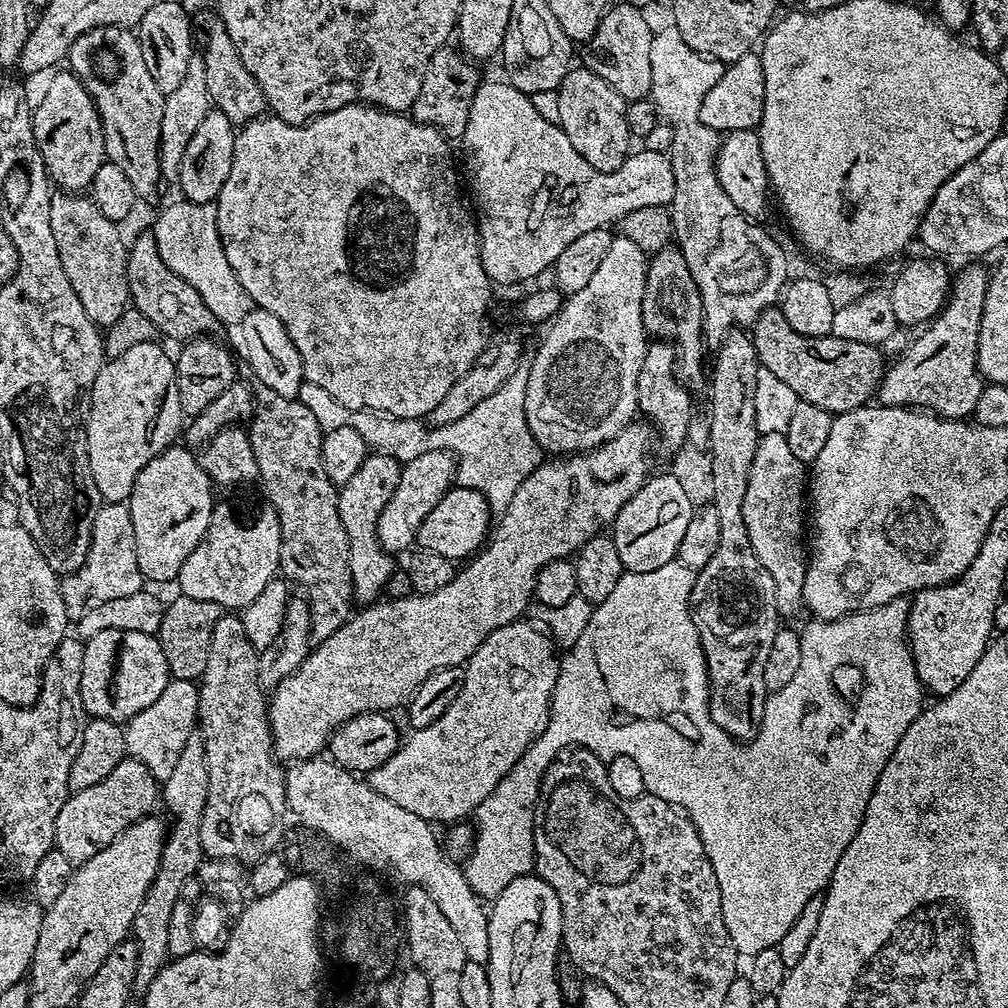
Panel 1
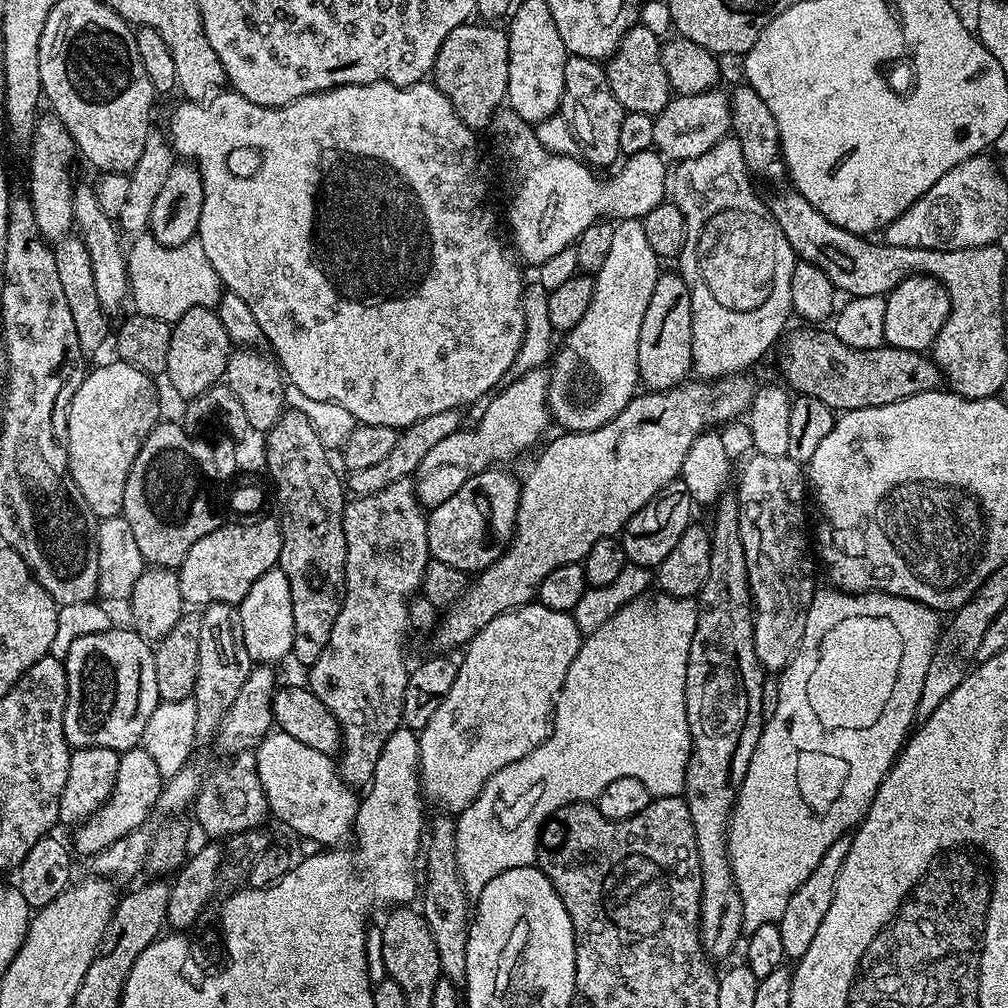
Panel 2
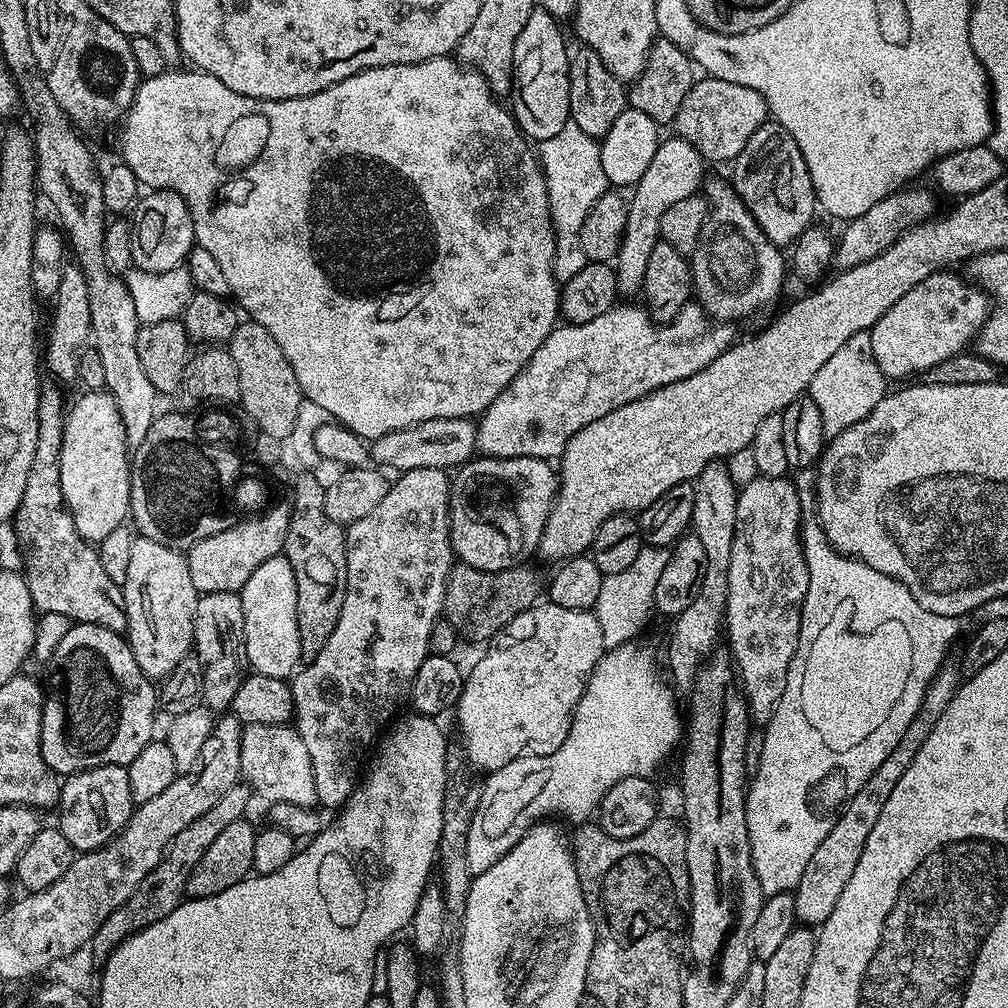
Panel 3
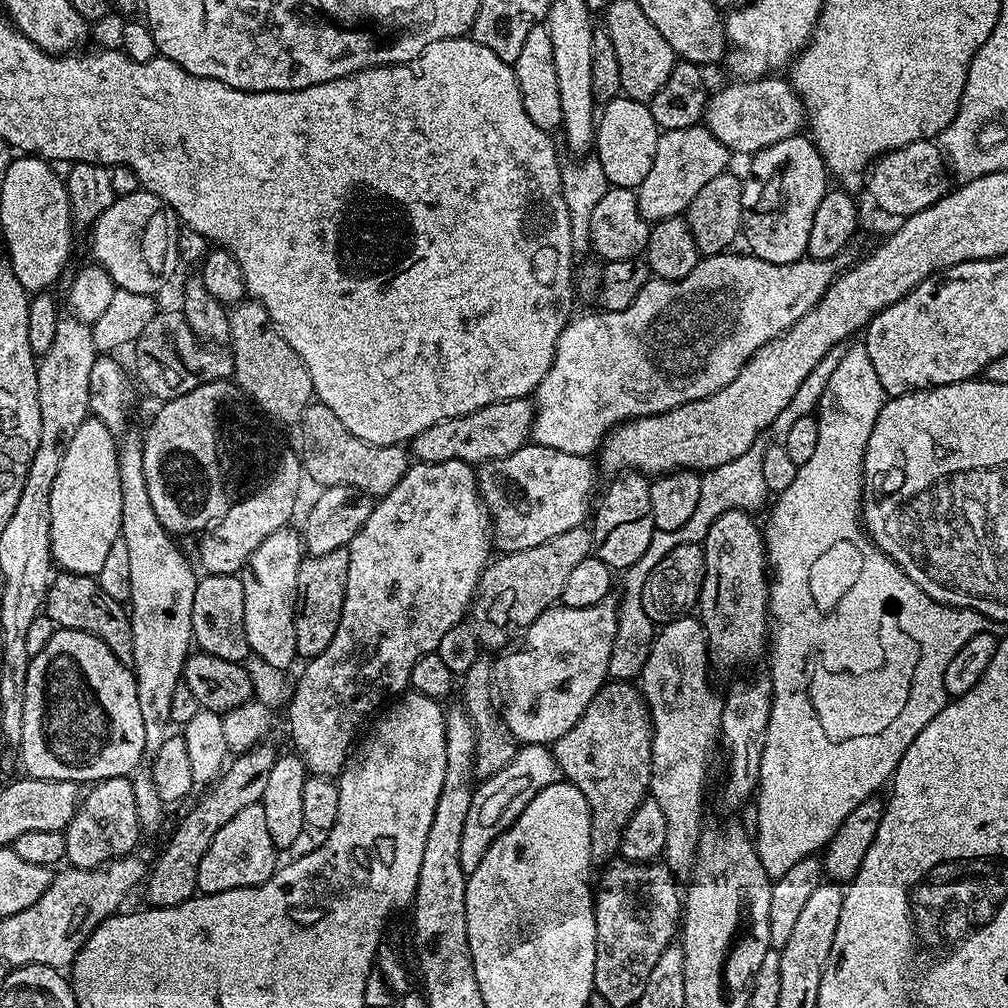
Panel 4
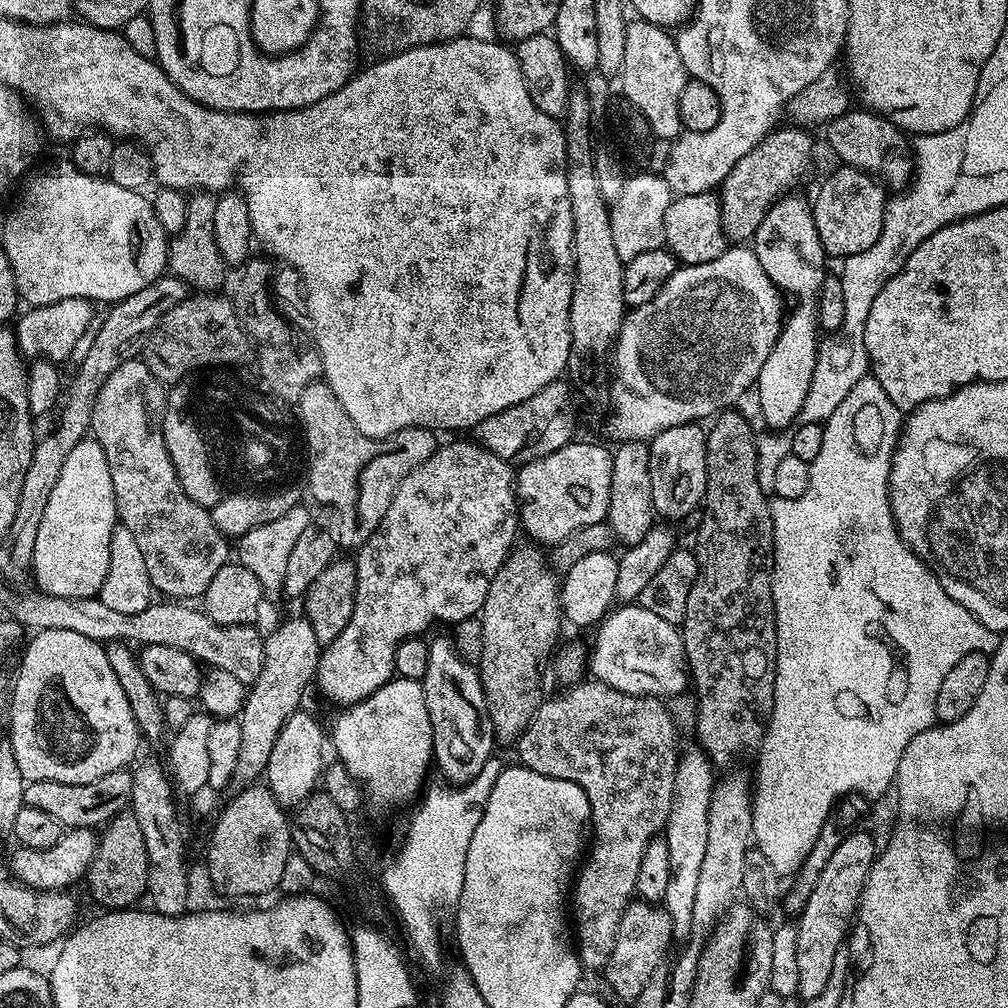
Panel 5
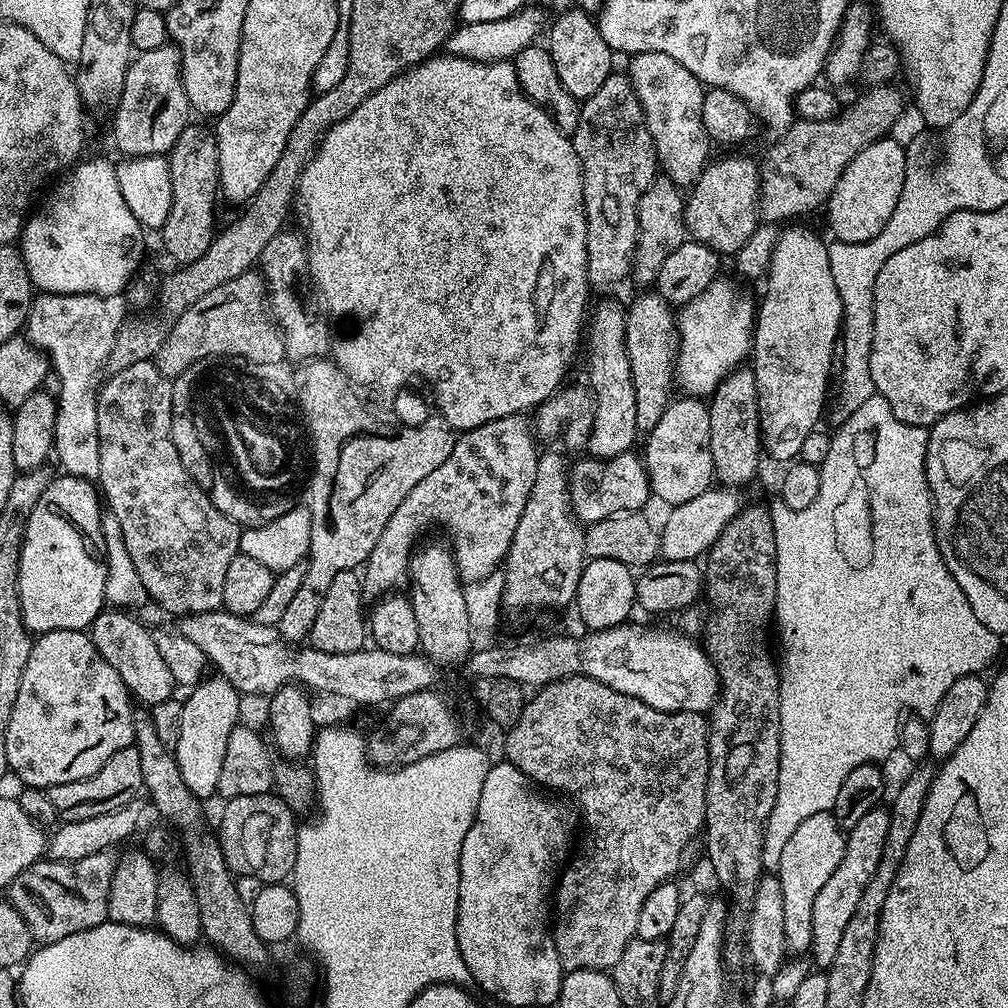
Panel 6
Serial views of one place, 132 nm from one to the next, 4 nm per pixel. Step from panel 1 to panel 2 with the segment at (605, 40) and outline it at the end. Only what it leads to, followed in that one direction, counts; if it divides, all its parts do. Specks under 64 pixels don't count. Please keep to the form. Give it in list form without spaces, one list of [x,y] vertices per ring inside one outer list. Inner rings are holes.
[[[637,22],[622,38],[613,56],[606,61],[610,90],[624,107],[625,113],[637,112],[655,118],[667,106],[674,93],[666,78],[666,66],[662,66],[661,37],[650,34],[646,26]]]

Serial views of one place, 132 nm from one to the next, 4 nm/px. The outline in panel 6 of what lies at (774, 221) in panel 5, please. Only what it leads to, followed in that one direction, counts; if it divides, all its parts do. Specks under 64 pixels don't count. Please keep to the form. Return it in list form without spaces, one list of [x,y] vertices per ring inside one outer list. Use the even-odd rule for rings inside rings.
[[[788,226],[785,232],[781,231],[776,238],[776,245],[774,246],[774,250],[772,251],[772,261],[768,264],[768,270],[766,273],[766,281],[768,280],[768,285],[764,288],[764,301],[759,301],[757,310],[756,310],[756,326],[752,334],[752,351],[750,353],[750,367],[752,373],[754,374],[754,378],[756,379],[756,389],[758,390],[758,410],[760,411],[760,439],[762,441],[763,451],[766,453],[767,459],[768,456],[772,460],[784,460],[783,462],[792,462],[797,459],[800,455],[800,451],[802,450],[802,442],[805,438],[810,435],[810,433],[817,431],[818,425],[816,424],[820,420],[820,415],[824,412],[824,399],[828,396],[828,375],[832,372],[832,367],[834,367],[834,361],[832,359],[832,355],[834,354],[834,344],[837,339],[841,337],[842,334],[842,325],[844,323],[844,315],[842,314],[842,298],[838,298],[838,286],[834,286],[834,278],[830,274],[830,258],[828,257],[828,244],[825,241],[820,241],[818,237],[815,236],[814,233],[810,232],[806,228],[792,228],[796,226]]]

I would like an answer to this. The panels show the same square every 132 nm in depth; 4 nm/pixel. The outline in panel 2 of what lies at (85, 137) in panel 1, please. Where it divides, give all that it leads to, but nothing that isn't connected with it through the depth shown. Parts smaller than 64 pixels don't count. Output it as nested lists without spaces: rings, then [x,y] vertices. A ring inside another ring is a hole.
[[[54,114],[41,115],[36,121],[36,129],[30,141],[32,161],[28,164],[28,172],[32,177],[28,180],[26,195],[32,203],[34,222],[38,222],[40,237],[49,242],[59,242],[73,231],[72,189],[68,184],[68,167],[78,153],[72,136],[66,126]]]

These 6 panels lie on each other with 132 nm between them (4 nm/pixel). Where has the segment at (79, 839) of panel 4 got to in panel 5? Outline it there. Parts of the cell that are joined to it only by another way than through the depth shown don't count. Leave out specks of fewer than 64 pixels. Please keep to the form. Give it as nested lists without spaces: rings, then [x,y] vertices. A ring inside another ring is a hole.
[[[130,810],[119,812],[114,819],[103,825],[98,836],[98,850],[94,862],[90,862],[86,885],[88,892],[104,910],[128,910],[139,900],[145,899],[148,891],[148,863],[146,862],[146,841],[138,827],[138,818]]]

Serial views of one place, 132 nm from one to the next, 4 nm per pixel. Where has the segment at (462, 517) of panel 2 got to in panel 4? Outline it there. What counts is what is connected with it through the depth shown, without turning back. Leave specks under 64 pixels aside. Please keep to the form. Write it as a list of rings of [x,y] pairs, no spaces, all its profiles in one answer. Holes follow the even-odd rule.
[[[529,442],[506,458],[488,460],[479,465],[476,468],[476,478],[480,485],[480,498],[494,521],[495,547],[501,548],[499,551],[504,554],[526,550],[530,546],[542,546],[542,542],[558,538],[558,534],[566,534],[566,530],[581,527],[589,519],[594,504],[592,487],[596,484],[597,469],[594,464],[592,469],[591,463],[593,461],[587,456],[562,454],[562,450],[550,450],[550,446]]]

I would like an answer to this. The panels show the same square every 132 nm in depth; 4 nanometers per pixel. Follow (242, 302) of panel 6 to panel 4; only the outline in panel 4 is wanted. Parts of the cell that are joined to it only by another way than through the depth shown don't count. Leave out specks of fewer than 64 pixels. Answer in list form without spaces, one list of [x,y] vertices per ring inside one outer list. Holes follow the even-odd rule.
[[[176,310],[176,312],[157,311],[156,316],[146,323],[145,329],[142,330],[140,336],[135,340],[134,349],[136,349],[135,379],[138,381],[138,384],[138,379],[140,379],[141,385],[139,384],[139,387],[141,389],[144,387],[150,395],[157,396],[157,401],[160,402],[173,400],[182,394],[190,394],[190,390],[194,390],[206,382],[226,380],[233,375],[231,351],[221,350],[219,347],[202,343],[194,334],[194,330],[190,330],[184,313],[180,310]]]

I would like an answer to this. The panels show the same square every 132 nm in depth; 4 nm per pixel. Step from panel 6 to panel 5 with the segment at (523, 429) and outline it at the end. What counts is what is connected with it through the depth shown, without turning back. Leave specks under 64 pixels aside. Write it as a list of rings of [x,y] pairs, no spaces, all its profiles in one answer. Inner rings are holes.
[[[472,438],[456,440],[453,444],[441,443],[433,456],[422,462],[420,468],[414,469],[406,474],[406,478],[402,478],[402,482],[390,502],[390,510],[386,510],[381,524],[355,553],[356,601],[354,602],[354,614],[350,618],[350,622],[346,622],[346,630],[342,630],[342,634],[338,634],[338,638],[334,638],[334,642],[321,651],[314,681],[315,687],[320,687],[321,694],[330,703],[338,704],[336,706],[362,702],[366,697],[372,696],[374,690],[381,688],[387,680],[393,679],[396,671],[394,650],[398,650],[398,646],[404,640],[410,639],[411,636],[423,637],[424,631],[434,627],[435,624],[460,624],[463,620],[470,619],[472,615],[473,619],[483,609],[486,594],[490,590],[490,582],[494,582],[494,574],[498,574],[505,558],[517,543],[516,532],[518,536],[518,501],[513,465],[509,461],[498,458],[498,454],[486,450]]]

